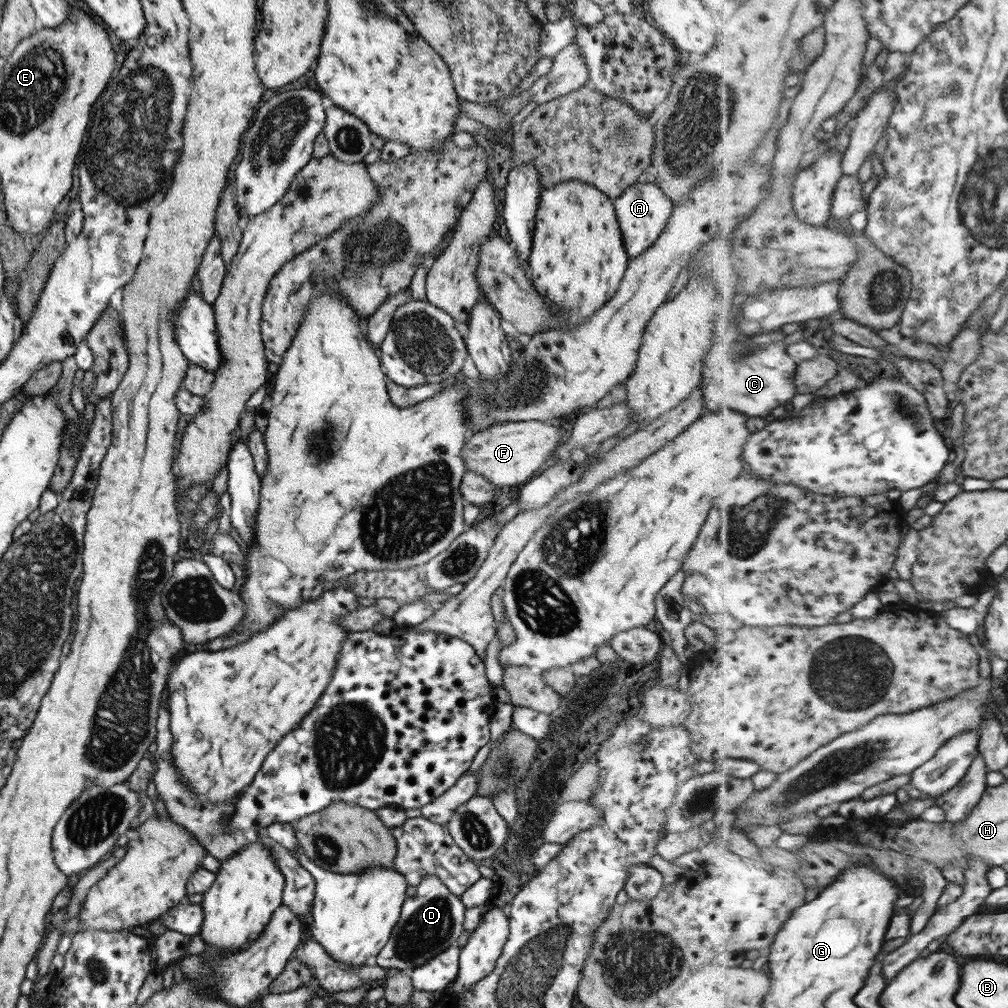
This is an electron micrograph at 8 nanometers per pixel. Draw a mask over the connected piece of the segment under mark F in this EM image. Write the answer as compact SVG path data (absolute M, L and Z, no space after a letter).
M545 421L500 422L468 435L460 457L465 470L486 478L497 489L520 486L547 465L560 440L559 425Z

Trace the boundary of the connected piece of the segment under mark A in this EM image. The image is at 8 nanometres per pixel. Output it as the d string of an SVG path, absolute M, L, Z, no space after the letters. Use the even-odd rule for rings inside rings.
M644 181L627 187L612 202L616 221L620 228L619 238L629 258L639 256L655 242L666 225L673 205L656 184L649 184Z

